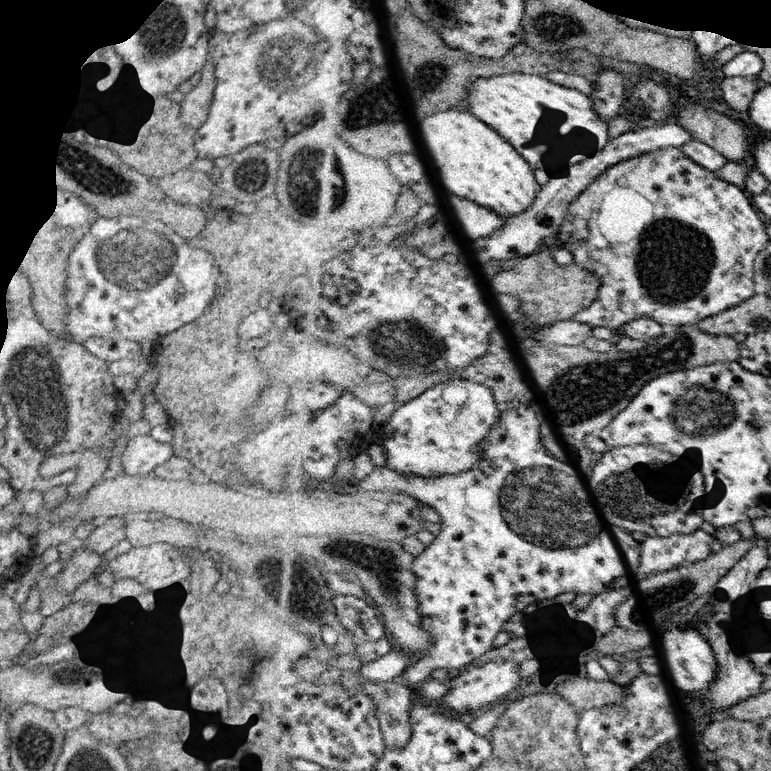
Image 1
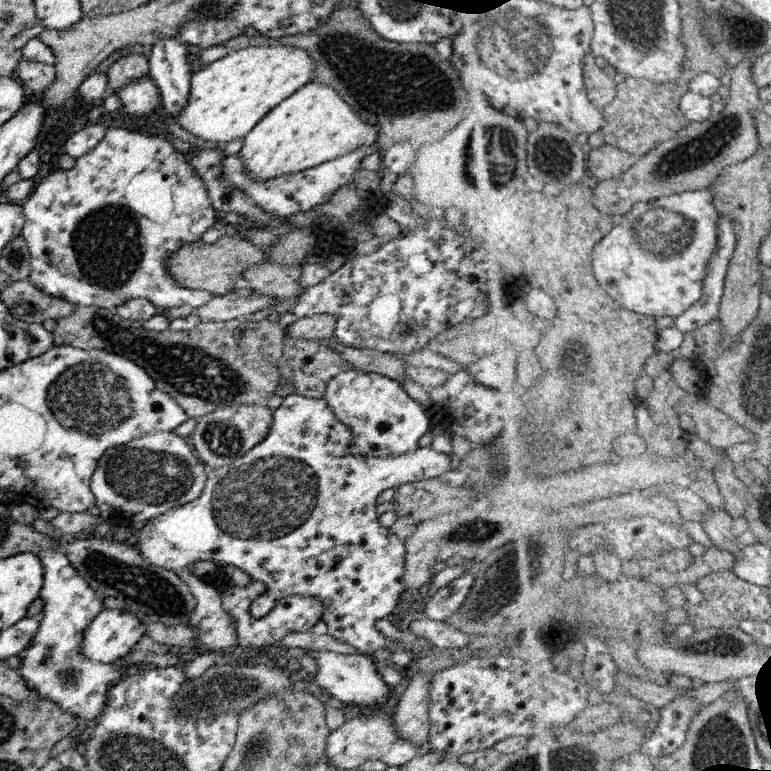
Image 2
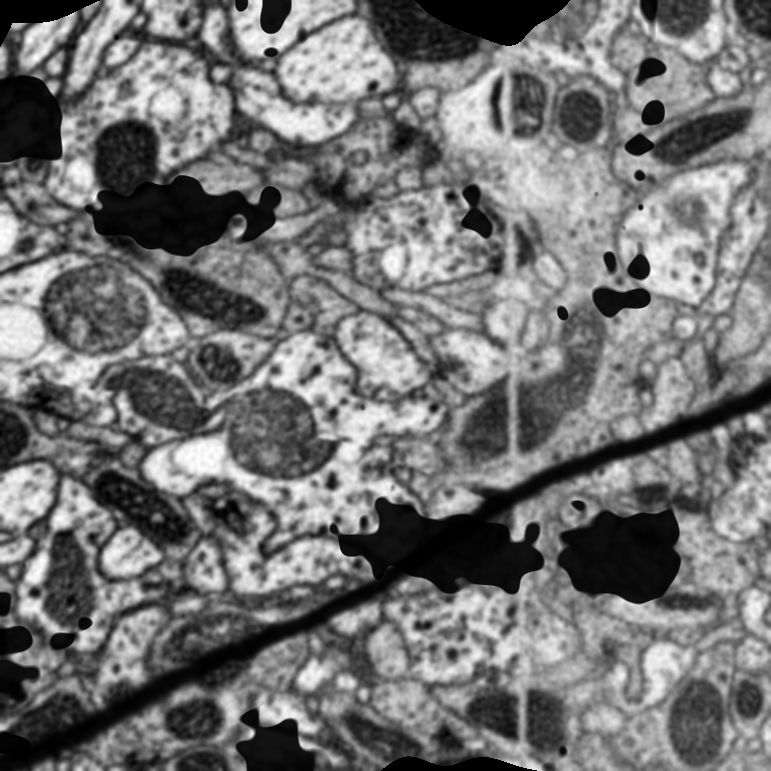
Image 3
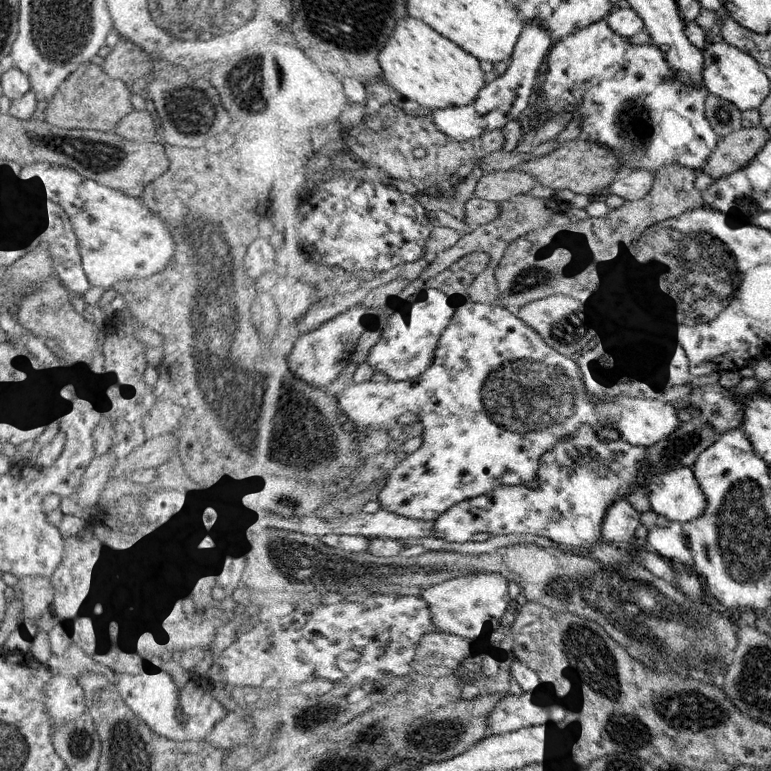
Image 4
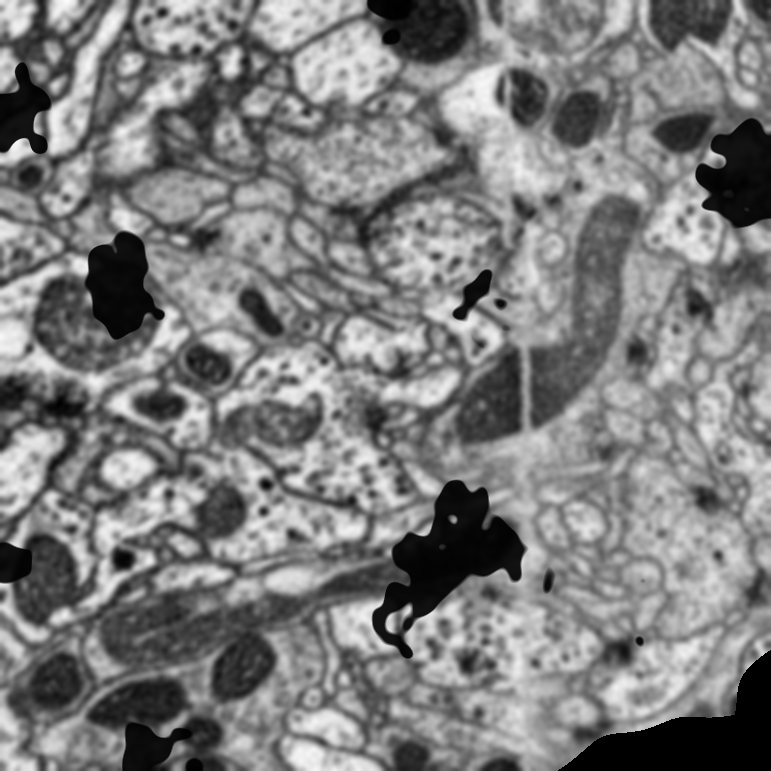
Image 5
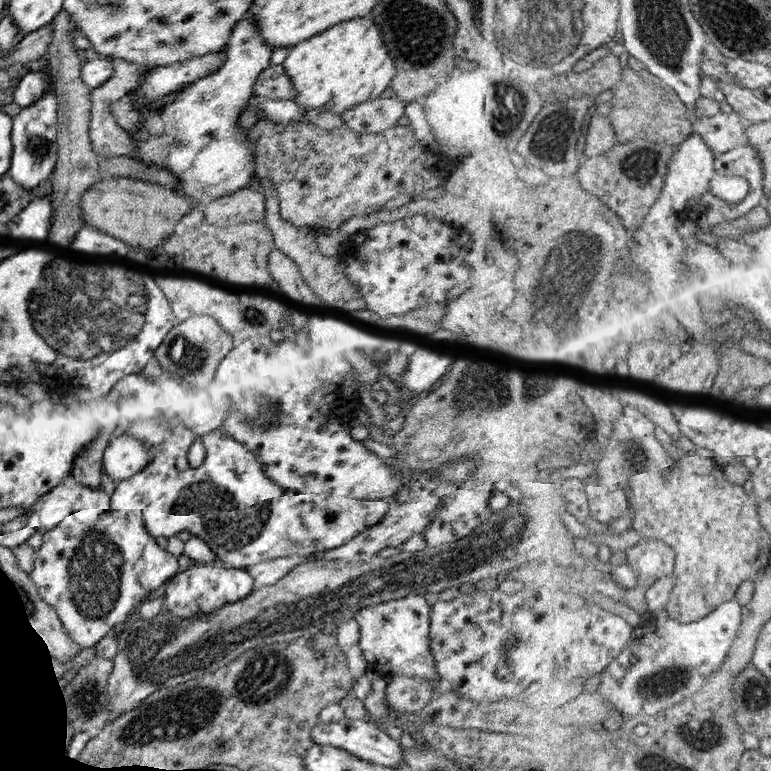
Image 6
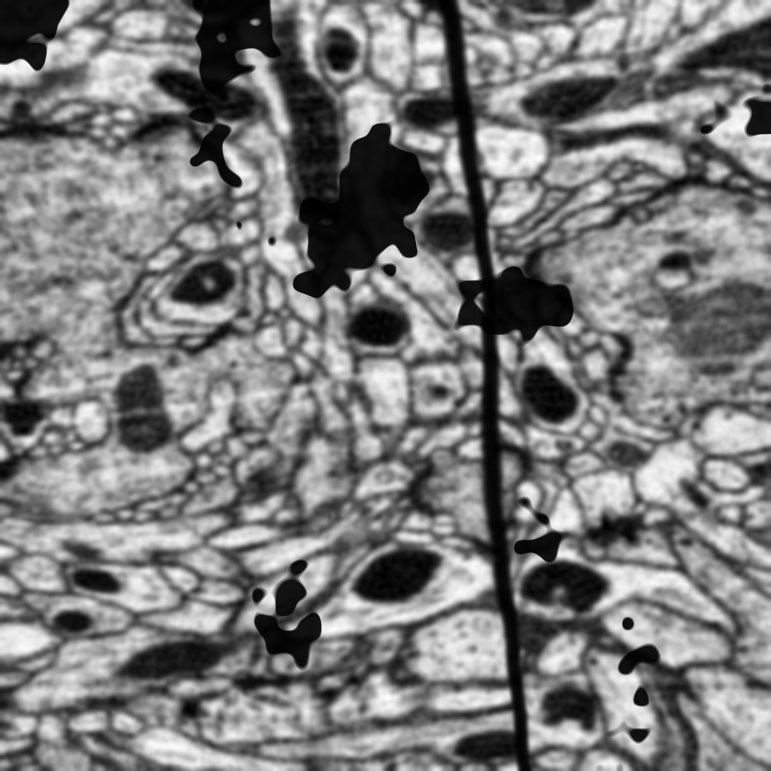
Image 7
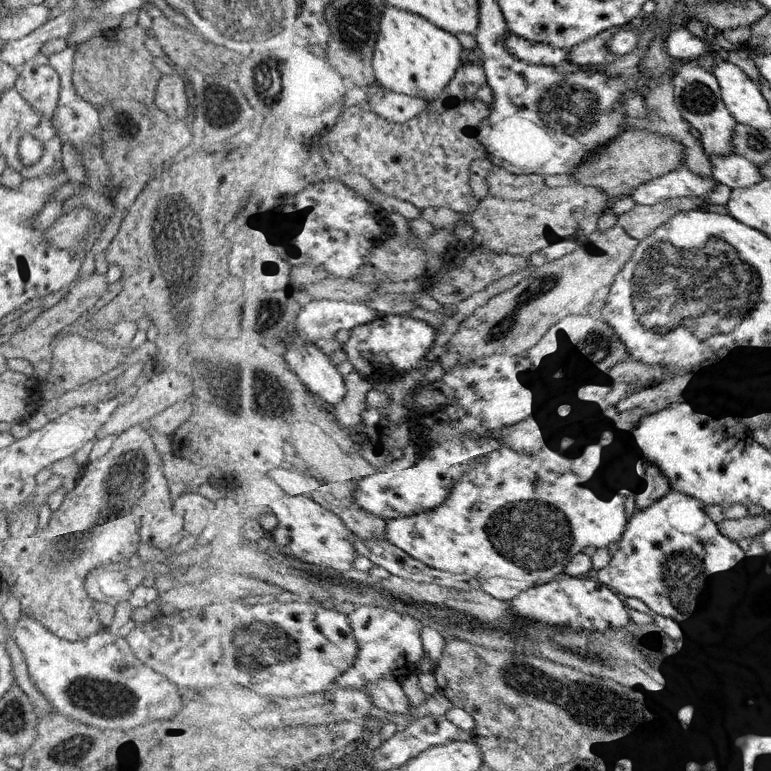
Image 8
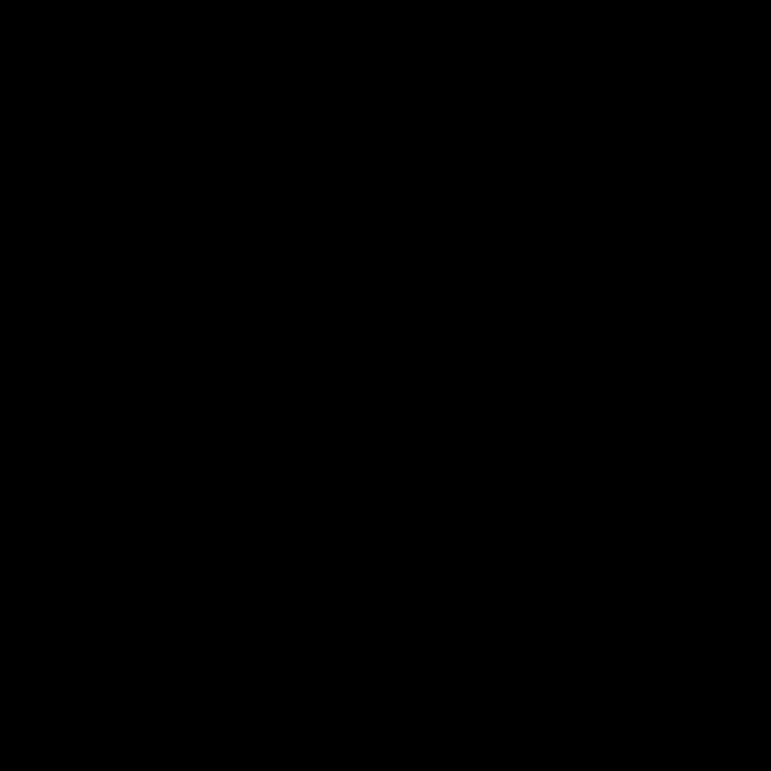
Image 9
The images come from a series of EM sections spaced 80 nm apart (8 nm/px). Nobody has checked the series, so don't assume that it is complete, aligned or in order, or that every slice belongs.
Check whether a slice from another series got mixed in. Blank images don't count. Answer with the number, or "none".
7

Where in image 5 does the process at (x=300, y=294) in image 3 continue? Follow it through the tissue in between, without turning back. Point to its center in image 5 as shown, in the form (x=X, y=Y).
(x=314, y=284)

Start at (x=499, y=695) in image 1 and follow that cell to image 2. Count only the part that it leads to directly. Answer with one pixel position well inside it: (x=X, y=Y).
(x=352, y=679)

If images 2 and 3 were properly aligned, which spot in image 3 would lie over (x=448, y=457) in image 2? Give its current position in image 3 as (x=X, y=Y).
(x=448, y=414)

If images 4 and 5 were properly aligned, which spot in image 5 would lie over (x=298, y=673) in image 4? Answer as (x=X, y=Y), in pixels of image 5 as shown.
(x=512, y=665)

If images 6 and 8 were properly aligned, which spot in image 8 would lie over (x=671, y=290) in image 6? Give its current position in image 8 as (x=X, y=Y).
(x=87, y=261)

